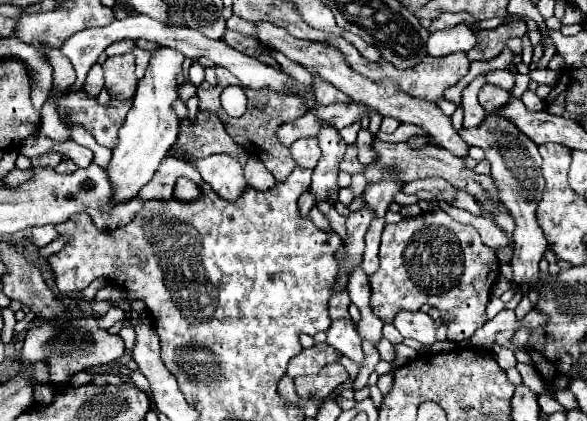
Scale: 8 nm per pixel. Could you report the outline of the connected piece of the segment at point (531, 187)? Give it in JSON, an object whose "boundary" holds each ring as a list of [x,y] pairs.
{"boundary":[[[485,114],[479,126],[475,128],[461,128],[459,136],[469,146],[479,146],[485,150],[485,158],[491,164],[491,178],[499,190],[499,200],[507,208],[507,212],[515,220],[513,230],[513,258],[511,266],[515,272],[515,282],[527,282],[529,286],[539,280],[539,260],[543,258],[547,250],[547,242],[543,238],[543,230],[539,230],[535,208],[539,204],[541,192],[545,190],[545,180],[541,174],[541,156],[537,150],[537,144],[527,138],[511,120],[499,116],[499,114]]]}

